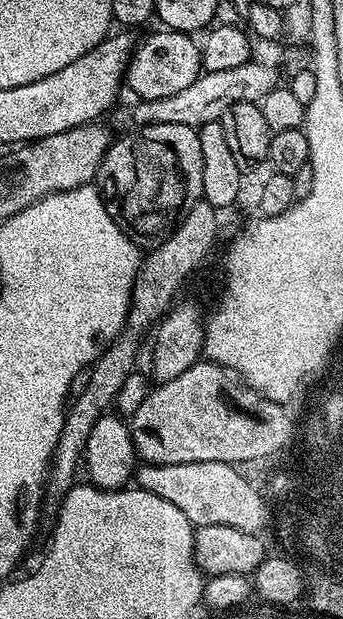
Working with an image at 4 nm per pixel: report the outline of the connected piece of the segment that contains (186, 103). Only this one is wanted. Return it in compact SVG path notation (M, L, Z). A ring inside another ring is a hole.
M250 59L247 63L243 63L243 67L235 67L231 71L202 72L201 76L195 79L195 83L183 87L183 91L175 91L175 95L150 101L137 99L132 102L134 105L122 104L114 108L111 113L112 128L121 129L117 131L136 131L145 128L146 125L159 123L179 123L200 127L212 121L220 121L227 107L240 101L259 103L271 90L278 88L277 70L279 69L276 64L264 65L263 62Z

